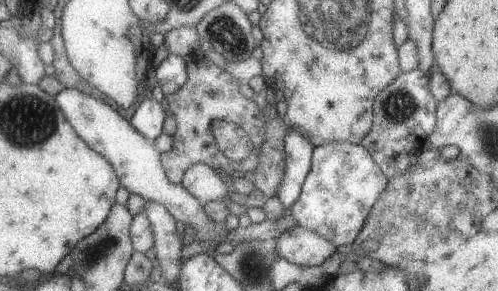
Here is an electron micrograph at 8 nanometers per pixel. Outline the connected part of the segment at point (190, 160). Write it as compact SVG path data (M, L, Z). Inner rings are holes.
M189 54L183 57L186 68L186 81L173 93L165 95L169 114L175 118L175 132L172 135L172 148L160 153L163 172L171 184L181 185L183 173L195 163L205 163L209 168L227 175L229 183L239 178L247 171L255 172L258 158L257 150L265 140L265 122L262 110L252 100L245 98L239 92L239 80L227 73L221 67L213 64L205 56ZM223 120L236 124L247 134L254 151L243 161L232 161L225 158L212 135L212 123Z

